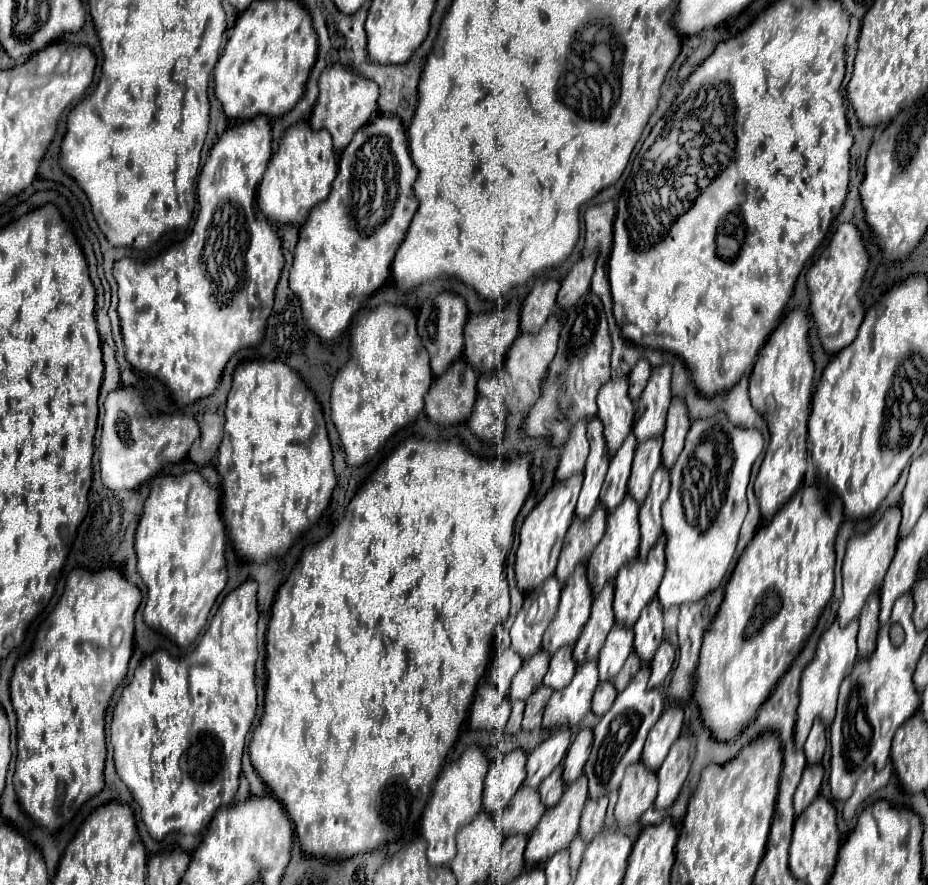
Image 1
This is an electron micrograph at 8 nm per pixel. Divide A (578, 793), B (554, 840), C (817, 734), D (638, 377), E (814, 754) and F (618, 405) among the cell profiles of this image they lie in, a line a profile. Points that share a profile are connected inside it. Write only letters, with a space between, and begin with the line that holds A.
A B
C E
D
F

